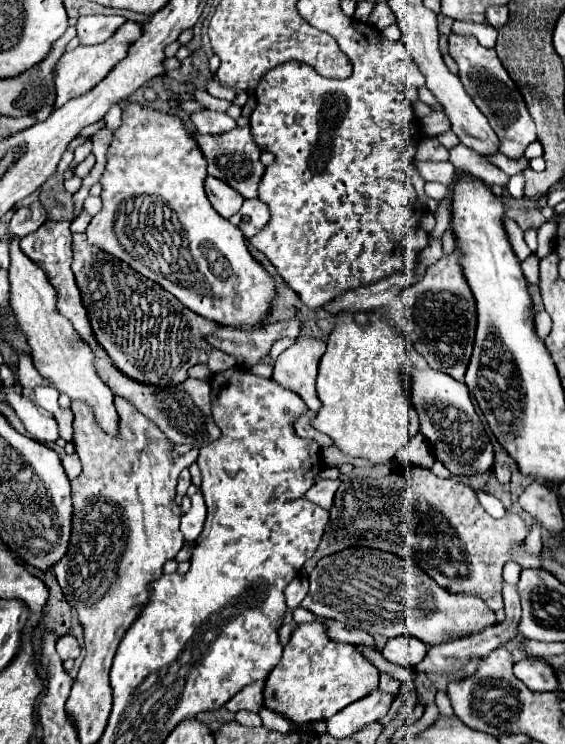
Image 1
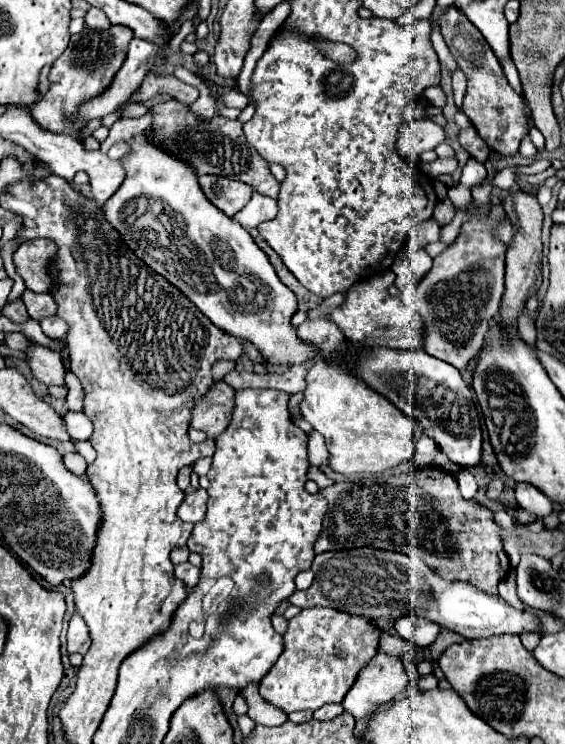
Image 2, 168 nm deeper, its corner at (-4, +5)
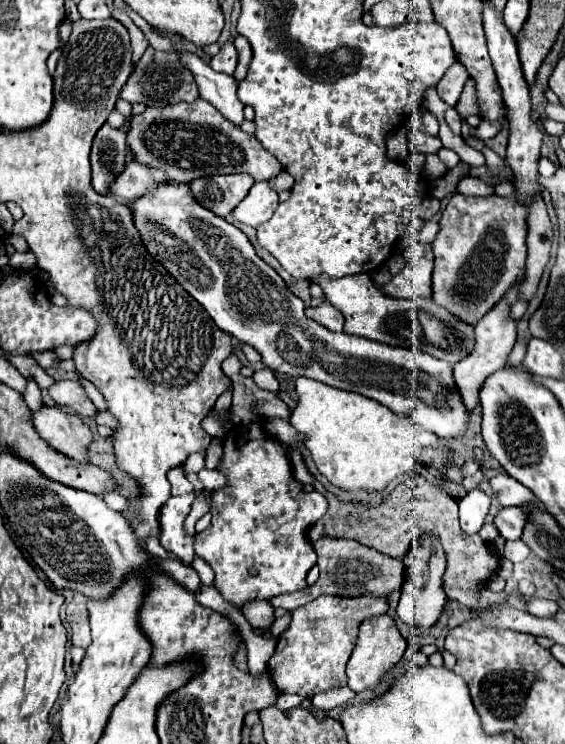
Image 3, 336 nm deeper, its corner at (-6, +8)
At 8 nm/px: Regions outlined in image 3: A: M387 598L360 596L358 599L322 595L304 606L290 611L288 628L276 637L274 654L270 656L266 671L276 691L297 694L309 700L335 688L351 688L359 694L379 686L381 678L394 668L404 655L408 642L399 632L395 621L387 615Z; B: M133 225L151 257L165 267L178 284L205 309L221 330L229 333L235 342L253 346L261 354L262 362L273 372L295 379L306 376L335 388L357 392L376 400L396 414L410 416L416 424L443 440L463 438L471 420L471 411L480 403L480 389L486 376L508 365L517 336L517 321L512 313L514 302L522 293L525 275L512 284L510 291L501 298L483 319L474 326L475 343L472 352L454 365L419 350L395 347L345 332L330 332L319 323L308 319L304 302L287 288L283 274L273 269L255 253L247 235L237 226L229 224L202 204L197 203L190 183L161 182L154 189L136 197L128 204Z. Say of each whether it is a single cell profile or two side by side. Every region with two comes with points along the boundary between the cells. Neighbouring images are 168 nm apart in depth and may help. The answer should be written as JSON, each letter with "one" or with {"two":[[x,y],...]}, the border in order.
{"A":{"two":[[386,614],[371,617],[358,627],[354,647],[345,664],[348,686]]},"B":{"two":[[452,365],[454,383],[462,401],[470,411]]}}

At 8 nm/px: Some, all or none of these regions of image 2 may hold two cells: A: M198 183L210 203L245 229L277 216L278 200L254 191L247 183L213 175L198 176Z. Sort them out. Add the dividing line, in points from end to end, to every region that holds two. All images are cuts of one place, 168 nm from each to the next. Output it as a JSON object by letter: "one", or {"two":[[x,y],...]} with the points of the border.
{"A":{"two":[[254,191],[244,206],[233,217]]}}

